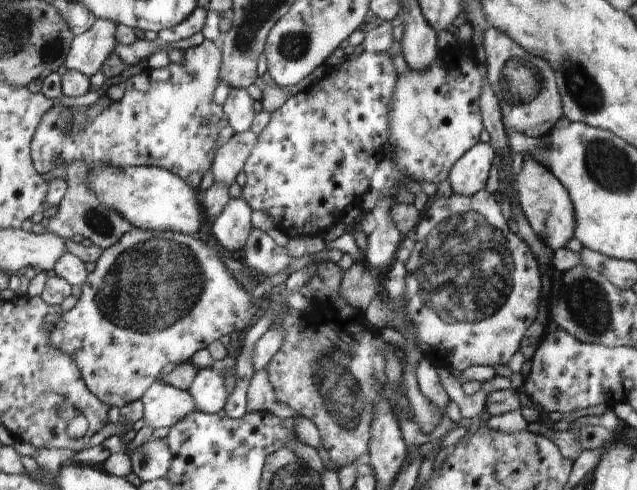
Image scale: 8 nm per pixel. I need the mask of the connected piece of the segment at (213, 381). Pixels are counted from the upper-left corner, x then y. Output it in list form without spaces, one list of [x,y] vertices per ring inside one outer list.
[[[212,368],[200,369],[193,377],[187,391],[195,401],[195,410],[210,414],[220,413],[228,398],[222,374]]]

